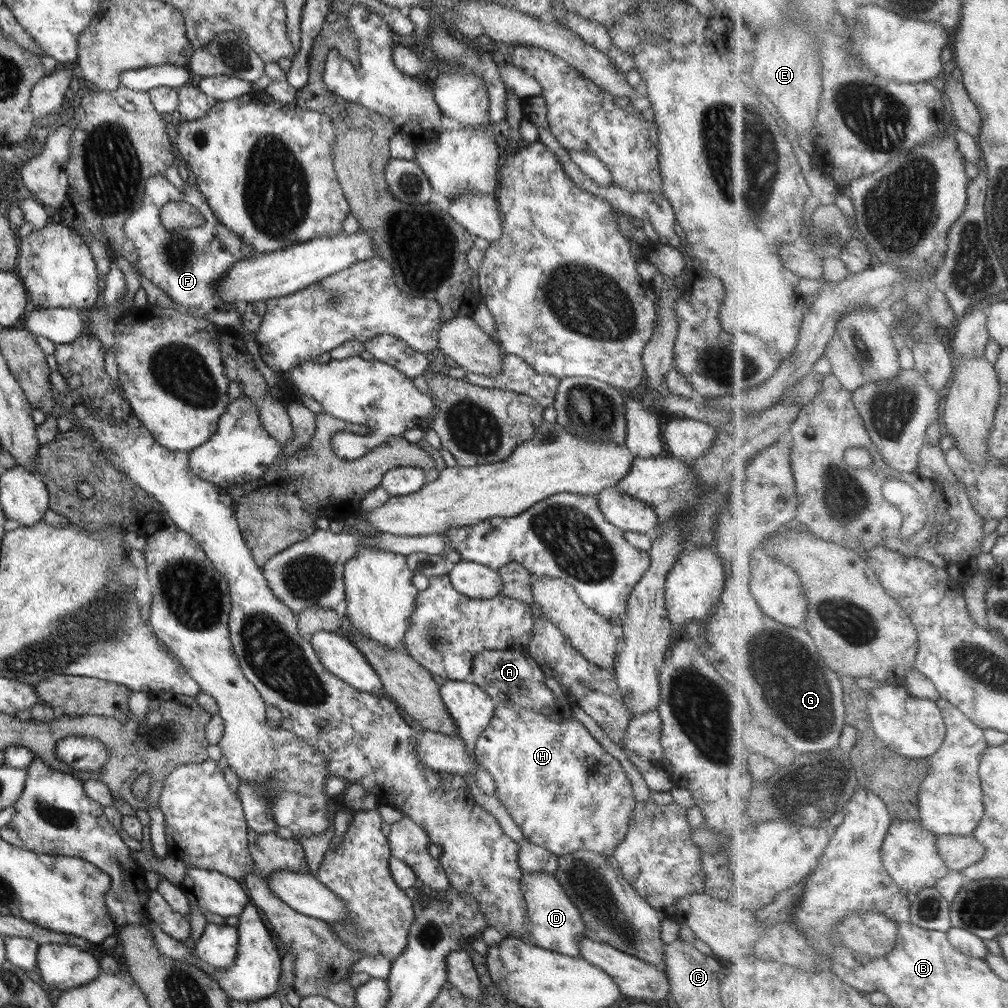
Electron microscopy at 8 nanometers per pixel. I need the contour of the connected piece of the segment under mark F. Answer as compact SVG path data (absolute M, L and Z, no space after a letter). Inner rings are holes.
M156 175L150 177L145 182L145 186L148 191L142 199L142 205L134 212L131 212L130 216L128 216L124 222L124 235L126 235L128 240L137 248L137 261L134 262L133 265L138 273L162 289L172 301L184 309L201 308L202 313L239 311L241 305L225 302L219 294L217 294L217 289L231 268L238 262L244 260L244 258L253 257L252 245L242 240L238 234L226 228L226 226L218 221L218 218L214 215L214 211L210 209L208 201L206 201L207 196L204 196L196 185L189 186L186 184L184 189L180 189L170 183L164 175ZM168 202L188 202L188 204L191 204L194 208L198 208L201 216L204 218L203 223L200 226L190 228L176 227L176 229L166 229L160 221L160 208L162 208L164 204L168 204Z

